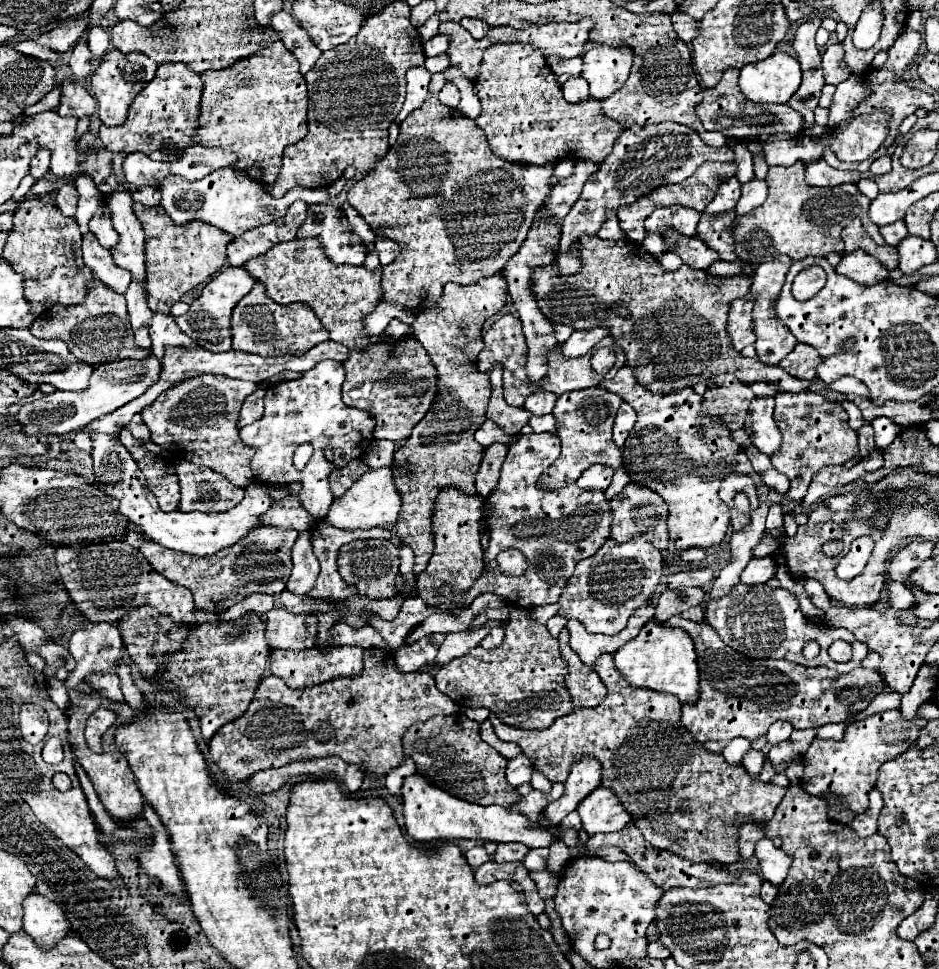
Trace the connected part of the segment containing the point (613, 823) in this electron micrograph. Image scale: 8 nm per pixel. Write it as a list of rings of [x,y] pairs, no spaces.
[[[606,787],[594,789],[586,799],[580,801],[576,811],[582,819],[582,829],[590,837],[596,833],[616,833],[632,819],[630,813],[620,805],[618,797]]]

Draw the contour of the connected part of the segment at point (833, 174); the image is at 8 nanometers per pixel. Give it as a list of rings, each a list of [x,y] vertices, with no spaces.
[[[818,159],[818,161],[812,161],[806,165],[806,183],[808,185],[816,185],[816,187],[834,187],[838,183],[844,183],[844,181],[854,181],[858,183],[862,177],[868,177],[868,173],[858,173],[858,171],[840,171],[840,169],[834,169],[830,167],[824,159]]]

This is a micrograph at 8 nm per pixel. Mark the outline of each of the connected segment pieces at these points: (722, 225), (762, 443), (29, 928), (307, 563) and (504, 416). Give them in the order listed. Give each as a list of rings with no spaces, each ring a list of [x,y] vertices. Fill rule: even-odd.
[[[702,213],[698,221],[696,235],[714,249],[722,261],[734,263],[738,257],[734,253],[734,219],[736,213],[722,213],[722,215],[706,215]]]
[[[758,397],[754,401],[754,405],[750,405],[750,413],[748,413],[746,425],[744,425],[744,429],[752,437],[752,443],[766,455],[776,453],[780,447],[780,441],[782,441],[780,429],[776,425],[776,421],[772,419],[772,411],[774,411],[774,399]]]
[[[30,893],[22,903],[22,907],[24,907],[22,929],[36,941],[38,947],[50,949],[50,945],[56,945],[70,931],[70,923],[64,917],[64,911],[50,899],[38,893]]]
[[[302,531],[292,547],[292,575],[286,589],[292,593],[308,593],[314,589],[318,573],[320,565],[310,549],[310,535],[308,531]]]
[[[496,363],[490,369],[490,381],[492,381],[492,397],[486,407],[486,417],[492,419],[504,433],[508,435],[518,435],[520,429],[528,423],[530,411],[522,407],[510,407],[504,401],[502,395],[502,365]]]

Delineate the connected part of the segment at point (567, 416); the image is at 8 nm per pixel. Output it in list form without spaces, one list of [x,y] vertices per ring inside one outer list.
[[[590,387],[580,391],[582,401],[580,407],[576,405],[576,391],[560,395],[554,407],[554,417],[556,417],[556,435],[562,439],[562,453],[554,461],[554,465],[546,471],[546,477],[542,479],[542,485],[552,485],[552,483],[564,483],[564,481],[576,481],[580,473],[594,465],[594,463],[604,463],[618,471],[622,467],[622,453],[616,447],[612,439],[612,423],[614,423],[614,413],[618,411],[618,405],[622,399],[602,387]]]

